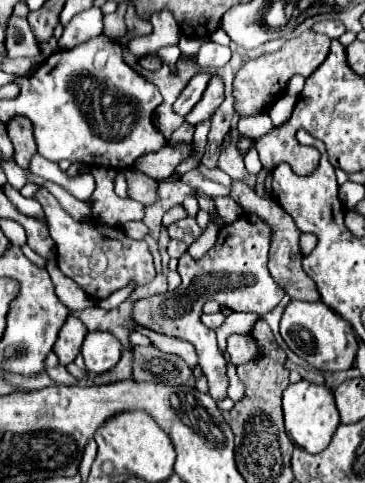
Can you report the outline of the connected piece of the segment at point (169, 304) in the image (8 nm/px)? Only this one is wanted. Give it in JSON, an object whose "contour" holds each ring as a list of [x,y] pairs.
{"contour":[[[243,214],[235,222],[219,230],[215,246],[201,260],[193,260],[187,254],[179,258],[179,274],[183,280],[177,290],[159,296],[153,294],[133,304],[133,320],[137,326],[165,336],[181,338],[195,346],[201,370],[209,380],[209,394],[213,396],[213,400],[227,396],[225,358],[217,350],[217,344],[211,344],[211,330],[199,320],[201,308],[207,300],[215,300],[235,312],[255,312],[263,316],[281,302],[285,290],[279,288],[279,284],[269,276],[267,270],[271,236],[271,226],[265,224],[257,214]]]}

